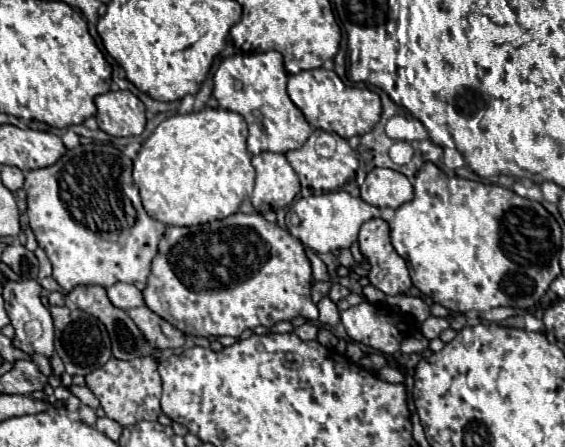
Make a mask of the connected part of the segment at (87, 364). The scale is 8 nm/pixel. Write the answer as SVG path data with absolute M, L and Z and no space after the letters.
M50 307L52 319L54 319L54 329L56 329L56 353L58 357L64 361L66 365L66 373L70 375L90 375L94 373L94 369L100 369L110 357L112 357L112 349L110 349L110 339L106 333L106 327L100 323L100 319L90 317L84 311L78 309L68 309L64 307Z

